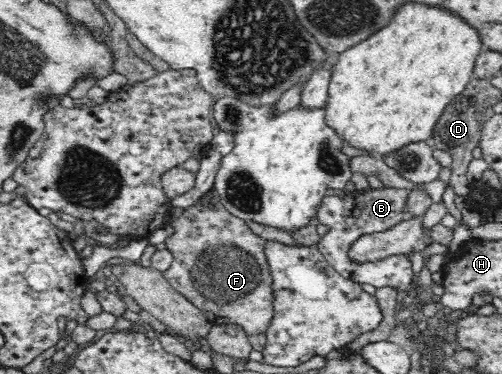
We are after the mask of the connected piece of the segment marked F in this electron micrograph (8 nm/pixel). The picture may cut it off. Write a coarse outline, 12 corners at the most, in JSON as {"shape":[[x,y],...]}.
{"shape":[[218,203],[172,223],[163,276],[211,323],[266,332],[266,240]]}

